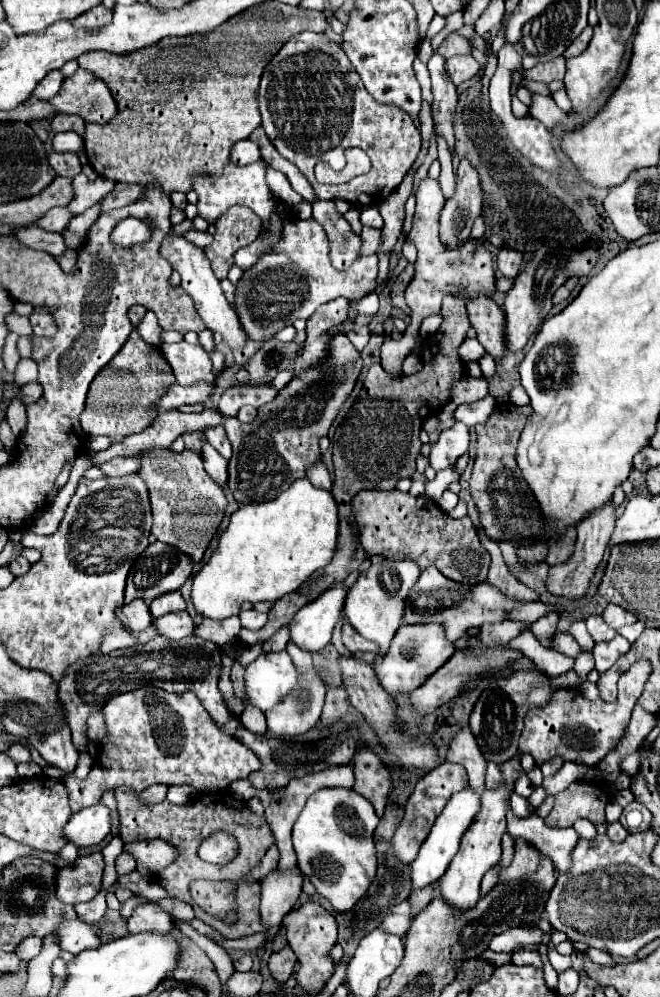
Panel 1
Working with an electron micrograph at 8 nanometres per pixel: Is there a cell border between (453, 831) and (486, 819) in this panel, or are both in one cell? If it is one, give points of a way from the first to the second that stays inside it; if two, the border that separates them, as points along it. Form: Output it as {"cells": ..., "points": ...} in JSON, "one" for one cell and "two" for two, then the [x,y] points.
{"cells":"two","points":[[435,884],[447,873],[447,868],[451,865],[453,858],[459,853],[463,836],[479,813],[482,793]]}

